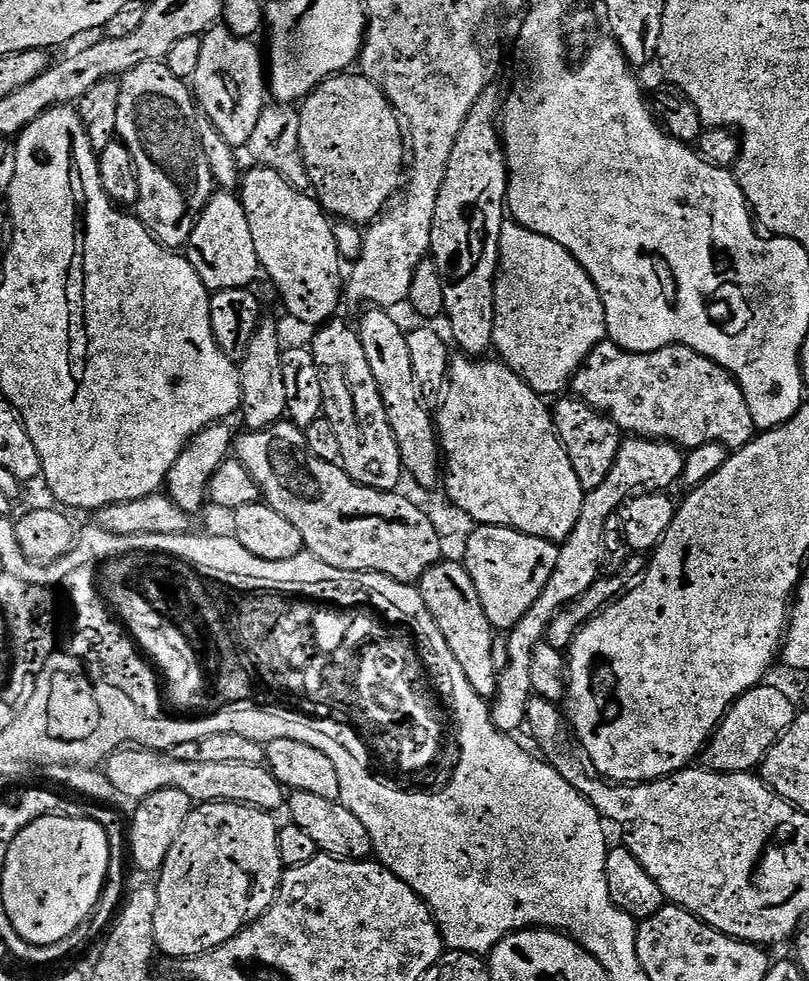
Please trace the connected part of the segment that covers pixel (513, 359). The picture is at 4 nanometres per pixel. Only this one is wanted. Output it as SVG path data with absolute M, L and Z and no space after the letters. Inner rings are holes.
M505 222L500 235L496 325L492 339L495 351L500 351L499 359L518 373L539 396L552 398L565 391L572 375L579 370L590 350L602 343L607 331L600 292L585 268L565 248L558 246L558 242L518 223Z

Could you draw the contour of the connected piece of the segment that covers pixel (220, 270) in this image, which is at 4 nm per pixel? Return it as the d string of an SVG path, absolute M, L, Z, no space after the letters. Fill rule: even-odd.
M220 190L209 199L204 212L194 226L186 245L188 261L194 266L198 278L209 290L228 288L247 289L251 280L261 275L258 254L254 250L254 238L250 234L250 222L246 222L246 210L231 191Z

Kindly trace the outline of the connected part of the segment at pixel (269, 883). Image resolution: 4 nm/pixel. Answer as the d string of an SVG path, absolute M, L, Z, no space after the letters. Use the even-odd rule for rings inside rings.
M219 800L216 804L202 804L192 808L181 828L181 832L166 854L164 867L158 876L160 889L157 890L156 894L154 893L153 938L155 947L161 953L164 951L166 955L176 956L175 958L201 956L203 952L225 944L233 936L237 936L243 928L254 923L276 901L276 893L280 887L282 875L282 865L278 854L278 820L275 820L276 818L273 813L264 812L261 808L255 808L249 804L231 804L225 800Z

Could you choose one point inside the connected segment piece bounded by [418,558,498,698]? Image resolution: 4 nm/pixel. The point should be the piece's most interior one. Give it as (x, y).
(447, 589)

